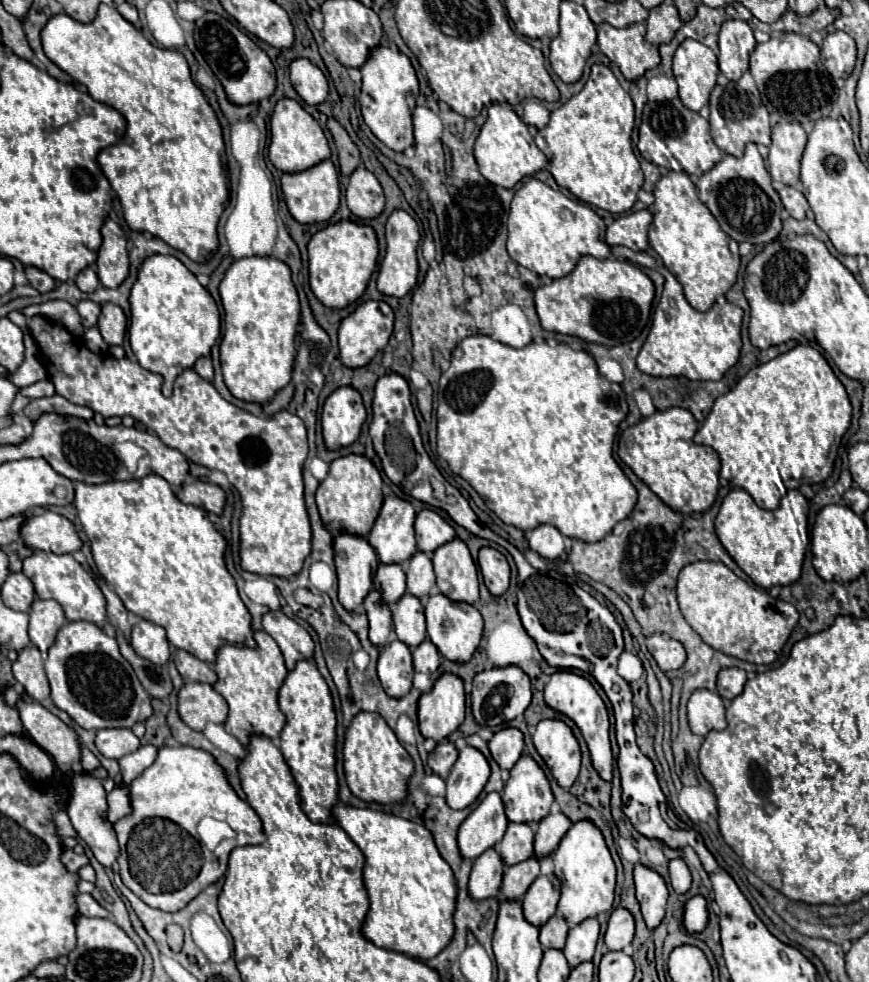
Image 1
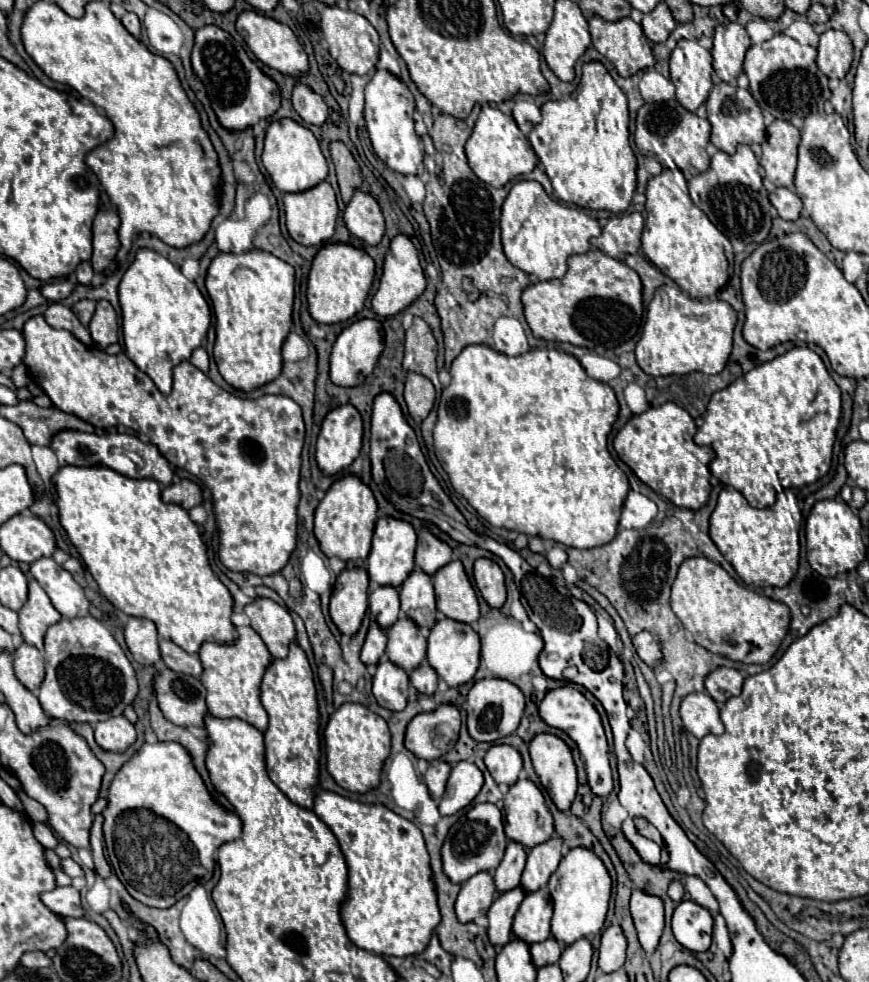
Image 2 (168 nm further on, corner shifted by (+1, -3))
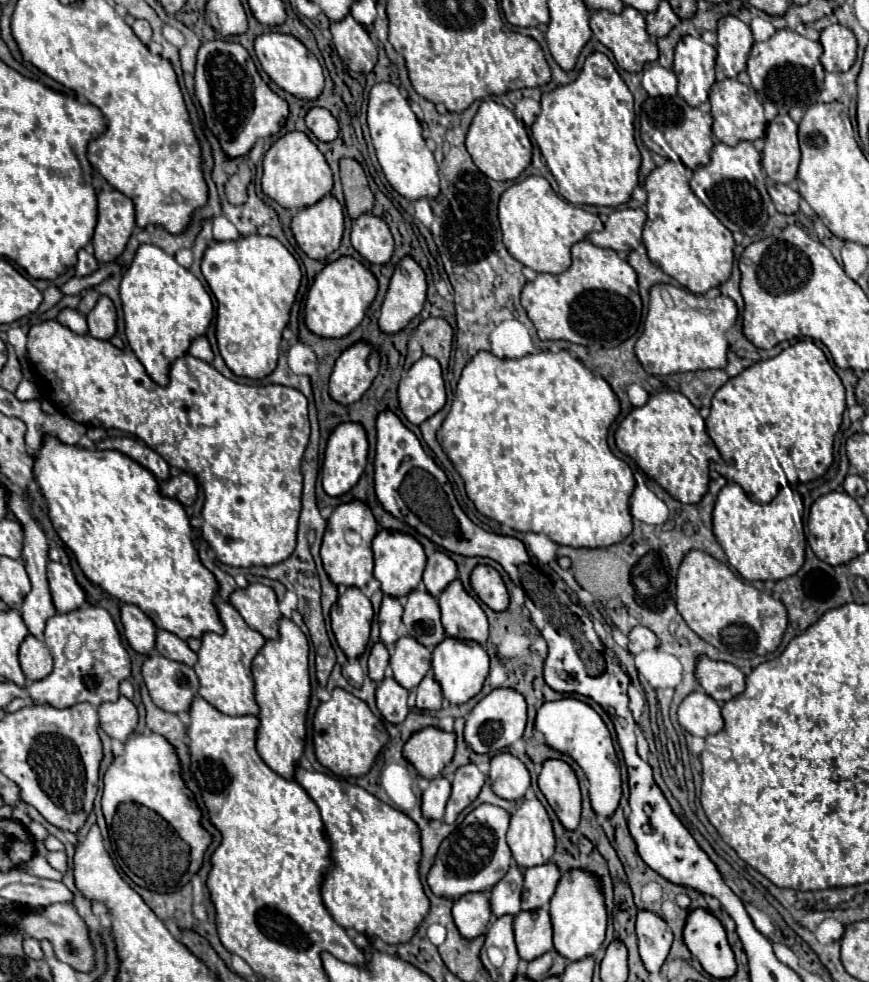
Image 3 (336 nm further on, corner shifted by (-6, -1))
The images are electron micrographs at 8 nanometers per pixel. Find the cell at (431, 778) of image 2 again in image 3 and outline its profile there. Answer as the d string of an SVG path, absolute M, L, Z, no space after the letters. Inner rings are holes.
M444 776L430 780L430 786L422 794L422 816L426 820L442 820L448 796L450 796L450 782Z

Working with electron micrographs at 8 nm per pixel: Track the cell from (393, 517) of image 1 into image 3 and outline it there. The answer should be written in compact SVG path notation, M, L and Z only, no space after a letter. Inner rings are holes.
M380 530L372 542L372 550L374 550L374 578L380 582L380 590L386 596L402 598L418 588L426 566L426 554L424 548L412 536Z

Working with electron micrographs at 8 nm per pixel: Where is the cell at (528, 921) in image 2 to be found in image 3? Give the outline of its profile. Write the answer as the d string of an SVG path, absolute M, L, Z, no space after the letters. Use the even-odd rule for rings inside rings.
M548 908L534 910L532 914L520 912L514 918L514 938L522 960L530 962L552 950L552 924Z

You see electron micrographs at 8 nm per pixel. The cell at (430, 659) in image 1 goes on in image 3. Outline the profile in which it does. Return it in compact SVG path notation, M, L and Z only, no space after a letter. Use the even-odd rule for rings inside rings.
M428 674L420 684L418 684L418 696L416 696L416 708L418 710L428 710L436 712L442 706L440 698L440 686L436 686L436 680L432 674Z

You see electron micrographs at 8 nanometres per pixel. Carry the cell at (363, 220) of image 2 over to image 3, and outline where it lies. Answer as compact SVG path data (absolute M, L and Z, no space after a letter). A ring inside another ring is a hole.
M364 214L352 222L352 246L370 264L384 266L394 254L394 238L380 218Z

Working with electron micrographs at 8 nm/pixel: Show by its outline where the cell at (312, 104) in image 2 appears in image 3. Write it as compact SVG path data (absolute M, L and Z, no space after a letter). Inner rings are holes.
M312 108L306 116L306 126L322 142L334 142L338 138L338 122L326 108Z

